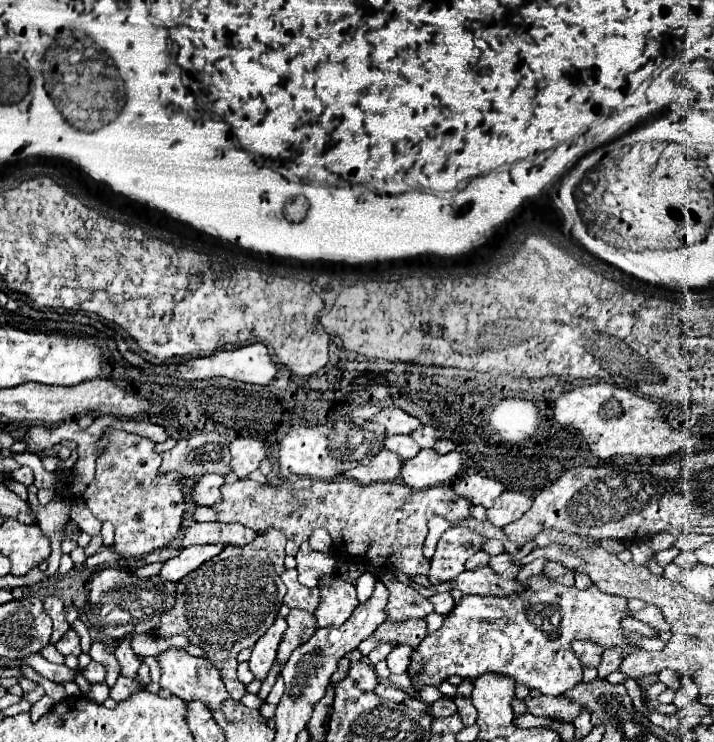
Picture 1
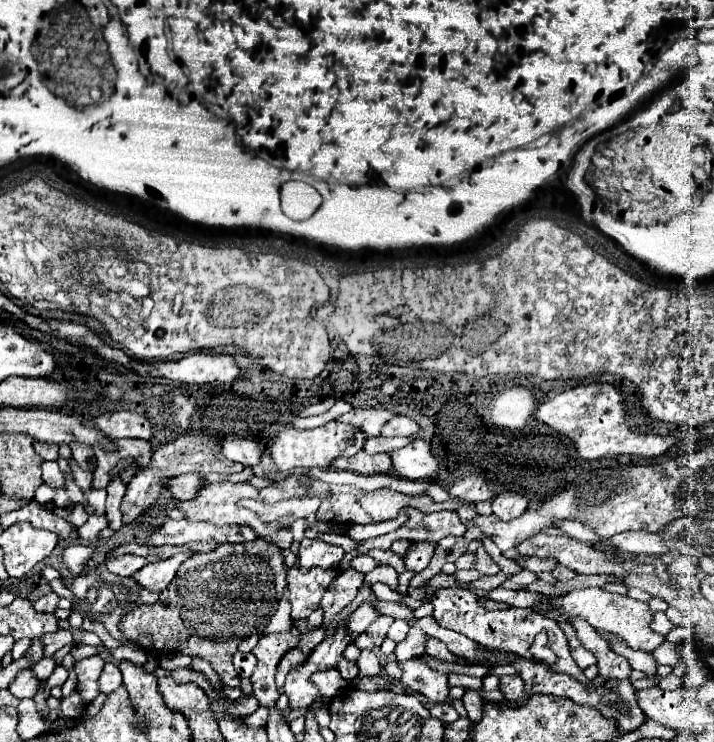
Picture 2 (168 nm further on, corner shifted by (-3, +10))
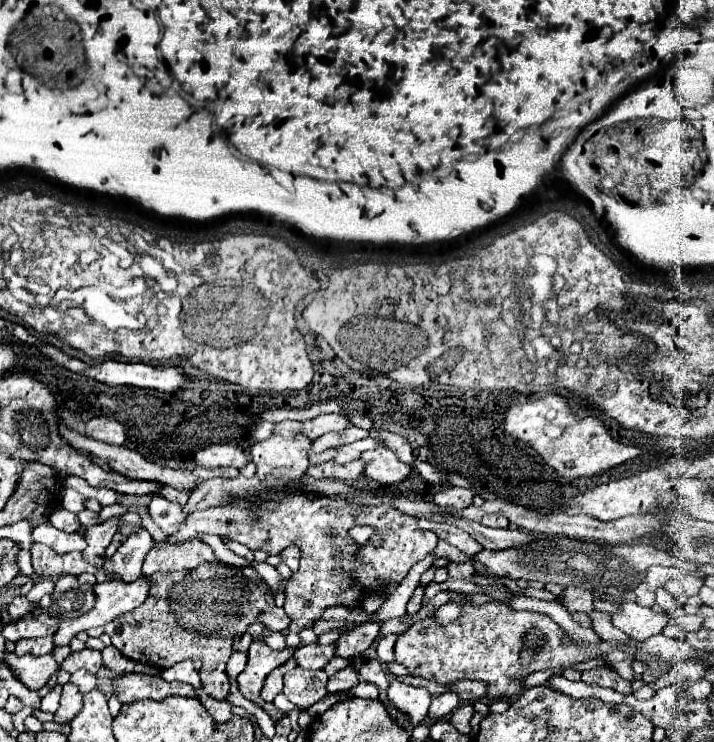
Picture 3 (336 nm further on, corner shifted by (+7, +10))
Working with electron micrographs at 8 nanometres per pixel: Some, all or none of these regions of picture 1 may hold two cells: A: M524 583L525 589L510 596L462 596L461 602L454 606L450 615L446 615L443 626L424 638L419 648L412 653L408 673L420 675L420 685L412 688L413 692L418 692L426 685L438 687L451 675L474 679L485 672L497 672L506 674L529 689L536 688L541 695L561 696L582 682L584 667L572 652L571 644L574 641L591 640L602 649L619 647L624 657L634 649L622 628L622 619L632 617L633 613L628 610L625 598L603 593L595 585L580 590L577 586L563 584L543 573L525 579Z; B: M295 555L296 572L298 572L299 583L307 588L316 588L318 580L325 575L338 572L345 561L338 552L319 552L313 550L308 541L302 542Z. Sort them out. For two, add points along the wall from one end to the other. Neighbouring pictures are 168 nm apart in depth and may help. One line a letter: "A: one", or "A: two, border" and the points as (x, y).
A: one
B: one

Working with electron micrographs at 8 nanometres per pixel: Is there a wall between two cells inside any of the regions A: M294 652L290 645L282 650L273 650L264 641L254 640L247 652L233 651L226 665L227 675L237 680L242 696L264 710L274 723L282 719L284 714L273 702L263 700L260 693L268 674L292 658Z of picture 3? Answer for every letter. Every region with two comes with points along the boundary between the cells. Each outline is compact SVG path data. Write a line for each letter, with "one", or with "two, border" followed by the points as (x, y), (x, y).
A: two, border (247, 652), (247, 661), (237, 678)

